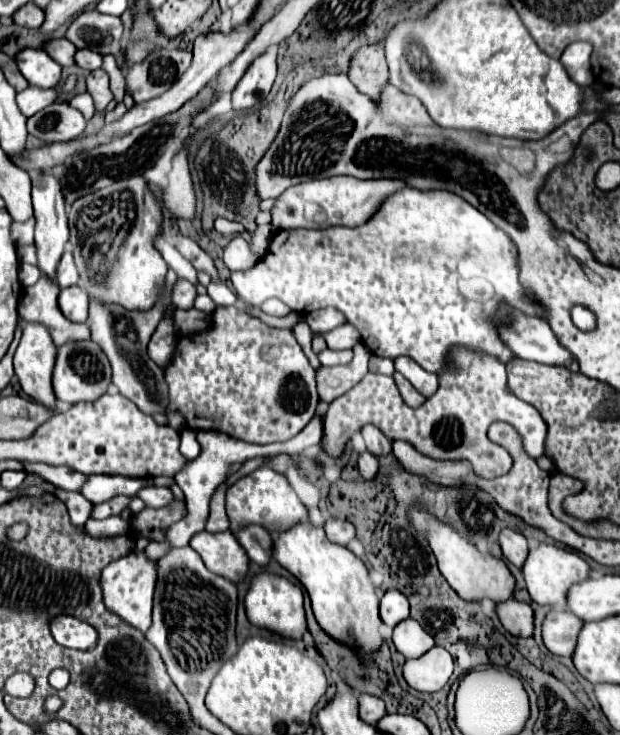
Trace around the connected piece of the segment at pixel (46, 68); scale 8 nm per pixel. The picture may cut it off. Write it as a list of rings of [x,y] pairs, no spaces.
[[[25,47],[15,55],[19,71],[33,87],[57,87],[61,81],[61,65],[57,65],[43,49]]]

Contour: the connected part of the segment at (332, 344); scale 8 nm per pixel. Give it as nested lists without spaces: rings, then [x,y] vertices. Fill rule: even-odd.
[[[349,323],[343,325],[343,327],[337,327],[337,329],[329,331],[329,333],[321,333],[321,335],[323,335],[327,347],[333,349],[333,351],[351,349],[361,339],[361,335],[357,333],[357,329],[353,325],[349,325]]]

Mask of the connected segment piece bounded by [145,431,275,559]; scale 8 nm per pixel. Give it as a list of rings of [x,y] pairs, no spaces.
[[[203,431],[199,435],[199,445],[201,445],[201,455],[193,461],[189,461],[189,469],[183,469],[181,473],[177,473],[175,483],[181,487],[183,495],[185,495],[185,503],[187,503],[187,517],[179,523],[175,523],[167,535],[165,541],[153,541],[149,543],[147,557],[149,559],[161,559],[165,553],[169,553],[173,547],[185,547],[189,545],[191,537],[195,533],[201,533],[205,529],[207,517],[209,517],[209,501],[215,493],[215,489],[229,477],[231,473],[231,465],[235,463],[243,463],[247,459],[255,459],[255,457],[269,457],[275,455],[273,445],[253,445],[253,443],[245,443],[245,441],[237,441],[225,433],[219,431]]]

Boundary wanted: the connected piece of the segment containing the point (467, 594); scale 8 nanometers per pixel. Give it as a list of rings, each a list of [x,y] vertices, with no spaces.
[[[413,505],[409,509],[409,517],[411,517],[413,527],[427,535],[427,541],[437,557],[441,575],[459,593],[461,599],[465,599],[465,601],[491,599],[493,603],[503,603],[513,597],[515,577],[511,575],[511,571],[507,569],[507,565],[501,559],[495,559],[489,553],[487,555],[481,553],[477,547],[469,545],[469,541],[465,537],[461,537],[453,527],[437,521],[435,517],[429,517],[429,513],[425,513],[425,509],[419,509]]]

